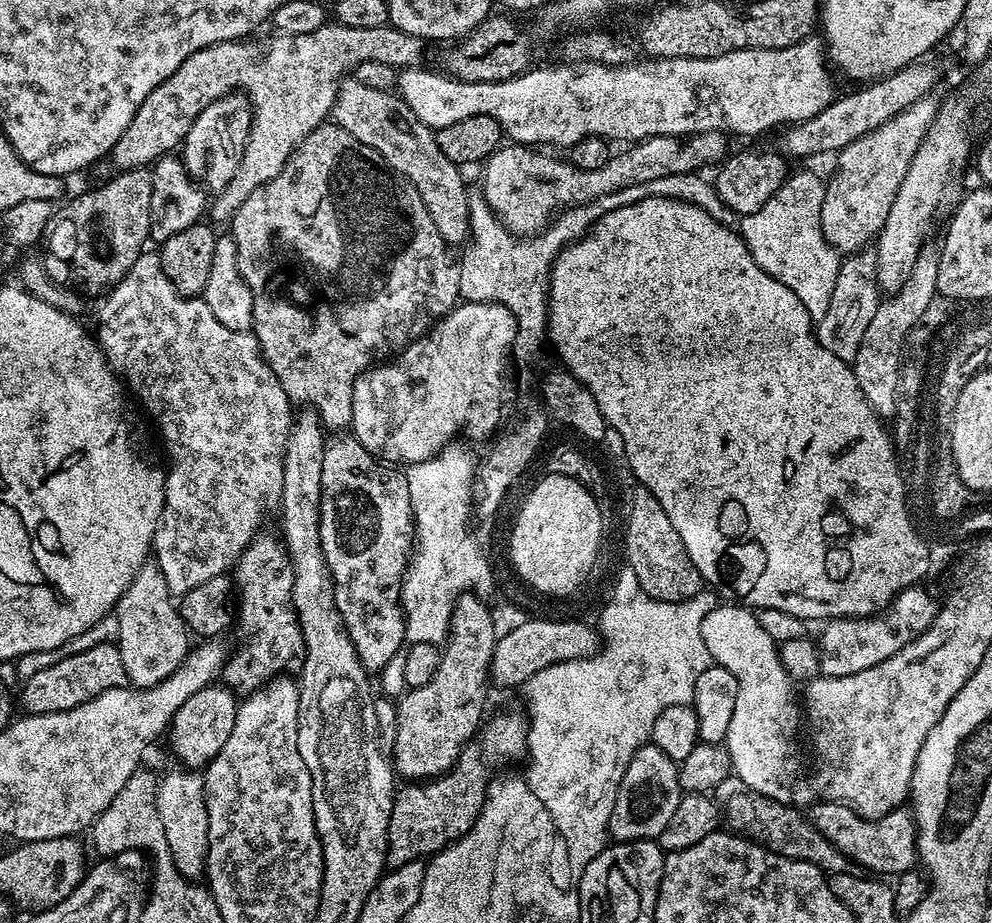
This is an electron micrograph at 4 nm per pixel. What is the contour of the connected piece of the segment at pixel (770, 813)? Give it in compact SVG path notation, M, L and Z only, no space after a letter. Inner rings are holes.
M750 786L742 788L740 794L734 794L728 804L722 796L714 796L727 827L733 833L739 834L745 840L755 840L770 852L777 852L791 860L801 860L807 864L813 864L825 874L849 871L850 861L833 846L830 838L826 838L817 830L812 821L803 811L799 812L792 804L783 804L774 798L766 798L758 794L758 790L750 790Z

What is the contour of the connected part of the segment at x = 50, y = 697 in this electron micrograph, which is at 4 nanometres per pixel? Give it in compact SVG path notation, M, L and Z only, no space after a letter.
M115 643L95 644L92 648L79 649L74 654L38 670L38 674L23 681L24 689L18 696L18 704L30 716L65 712L74 706L82 706L106 690L123 688L128 684L128 675L122 666L122 654Z

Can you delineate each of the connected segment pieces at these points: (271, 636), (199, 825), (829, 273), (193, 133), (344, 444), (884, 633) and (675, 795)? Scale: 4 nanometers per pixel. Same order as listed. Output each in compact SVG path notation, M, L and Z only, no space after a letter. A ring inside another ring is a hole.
M258 534L246 546L235 565L234 588L240 592L240 612L238 608L238 622L240 618L240 632L244 637L236 648L236 653L225 659L222 669L223 687L232 689L236 694L251 694L257 692L265 684L277 679L292 663L299 661L304 655L304 639L300 625L296 623L296 607L292 596L292 562L288 559L288 549L279 539L272 536Z
M176 766L173 772L159 777L156 785L156 809L166 830L166 842L170 846L172 861L177 870L189 878L200 878L208 867L208 839L210 818L208 803L204 797L204 778L199 771Z
M793 171L784 185L766 202L766 206L762 206L762 210L743 217L738 224L738 231L744 237L744 245L751 250L756 265L778 282L782 282L782 286L794 290L794 294L798 294L798 302L806 306L814 322L820 321L829 309L830 296L842 263L841 253L830 247L820 225L824 185L825 181L819 180L812 172Z
M233 90L227 96L210 102L210 106L206 106L206 110L202 110L202 114L198 114L195 122L186 129L186 135L182 141L182 149L184 148L182 159L185 170L197 184L207 189L209 193L220 193L234 178L234 172L238 170L239 163L242 162L244 147L247 145L250 133L252 133L252 106L247 96Z
M351 434L337 436L340 436L337 440L329 439L324 446L320 528L324 532L330 530L328 561L332 574L332 592L336 594L335 609L344 625L347 637L361 654L361 663L368 666L369 671L375 674L382 671L396 655L397 659L406 644L402 589L405 575L410 567L410 557L414 552L416 518L412 514L407 475L403 471L385 466L377 457L370 455L356 441L355 436Z
M913 586L900 592L887 608L870 616L843 616L840 620L829 620L818 635L820 649L820 670L825 676L853 676L862 670L870 670L870 666L878 666L886 662L898 650L902 650L911 640L927 632L934 622L938 611L938 600L935 600L924 586Z
M651 742L640 745L640 749L630 758L630 766L626 766L626 774L622 774L622 782L618 786L618 794L614 802L614 810L610 814L608 835L616 842L631 842L633 840L656 840L666 830L674 810L678 810L682 791L679 784L679 770L677 761L670 758L670 754L662 754L658 746Z

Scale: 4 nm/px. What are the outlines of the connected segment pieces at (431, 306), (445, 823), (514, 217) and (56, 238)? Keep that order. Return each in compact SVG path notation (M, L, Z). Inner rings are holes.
M320 124L311 132L311 134L309 134L309 136L306 137L304 141L302 141L302 143L300 143L300 145L298 145L294 151L292 151L292 157L288 159L286 166L282 166L280 173L274 178L270 178L270 182L266 182L264 185L258 186L258 190L254 190L254 194L250 194L250 198L246 198L246 202L242 202L242 206L238 206L238 210L234 215L232 215L232 219L230 221L230 228L232 229L230 229L230 235L232 237L232 241L236 244L236 253L238 254L238 262L236 265L240 271L240 277L246 282L247 287L250 287L251 284L338 284L338 294L334 292L334 296L340 296L340 300L324 300L324 304L322 304L322 306L316 306L316 308L320 308L320 310L316 310L316 308L314 308L314 304L312 304L312 306L308 306L308 308L298 306L298 302L296 302L296 306L288 306L288 304L286 304L286 300L282 298L282 302L280 302L280 298L278 298L278 296L276 296L276 300L274 300L274 298L270 300L270 296L268 296L268 298L266 298L266 300L262 300L258 306L252 306L252 316L258 316L258 322L252 322L250 331L252 335L258 338L260 350L264 353L264 360L270 366L270 370L278 378L278 382L282 386L282 390L286 390L289 401L291 401L293 405L304 404L300 406L307 406L311 409L311 411L318 417L320 424L323 425L325 429L330 430L330 428L340 428L336 430L344 430L351 425L352 384L356 381L356 378L360 375L360 373L367 372L369 368L373 367L374 361L383 361L389 354L396 354L399 353L401 348L407 348L411 341L417 340L419 336L423 336L424 333L427 332L441 316L445 316L447 312L452 311L461 299L459 294L460 265L457 257L455 255L452 257L453 249L446 243L446 241L444 241L442 234L438 234L438 226L434 226L434 218L430 218L430 210L426 210L426 206L419 199L420 195L418 194L418 190L414 190L414 186L409 184L407 180L397 176L396 173L388 167L388 163L386 163L373 148L366 146L362 142L358 142L358 138L354 138L354 134L346 134L346 130L342 130L341 128L339 130L322 130L322 124Z
M500 712L492 724L485 723L478 735L469 740L452 769L443 776L427 782L405 783L405 788L395 793L384 855L384 863L389 869L395 870L411 860L431 857L455 840L461 840L471 830L488 796L488 786L494 776L492 767L496 763L508 764L511 760L525 759L529 721L525 713L520 712Z
M693 132L681 139L678 136L651 136L648 140L642 140L631 145L629 152L617 151L608 164L599 167L598 170L584 171L574 167L571 162L564 162L540 154L538 150L525 145L508 144L498 148L488 157L483 165L484 176L482 178L482 195L484 200L491 206L493 212L500 217L505 227L516 236L535 235L543 231L549 225L552 213L577 207L590 200L596 200L600 196L607 196L616 191L628 187L634 183L648 182L654 178L662 178L664 175L686 174L704 170L707 164L719 165L729 155L729 137L723 132Z
M130 168L115 173L117 176L102 188L92 188L76 196L64 209L53 215L46 231L48 253L42 256L48 277L57 284L71 286L84 292L107 293L134 266L134 262L145 251L150 240L150 214L152 213L152 173L148 168Z

